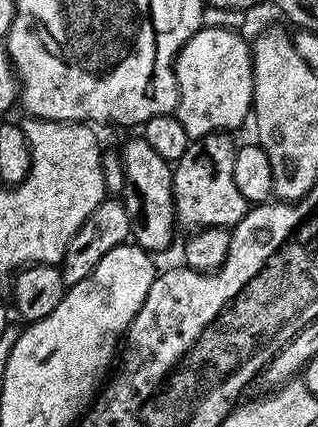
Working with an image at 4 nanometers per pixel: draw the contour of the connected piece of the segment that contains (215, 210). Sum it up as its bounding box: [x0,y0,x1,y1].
[173,133,246,229]

